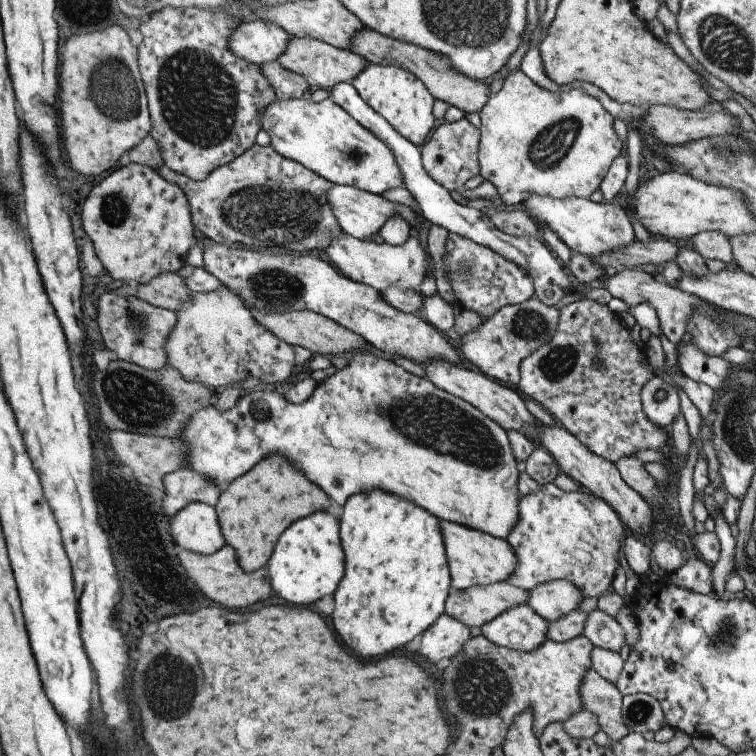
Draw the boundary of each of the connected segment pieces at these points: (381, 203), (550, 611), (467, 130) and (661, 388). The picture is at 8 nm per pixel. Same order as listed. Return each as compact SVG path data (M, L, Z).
M333 185L326 192L326 201L342 232L356 239L366 239L377 234L385 221L395 213L401 215L407 222L420 222L419 228L422 222L428 222L425 219L416 220L417 212L405 205L390 203L378 194L368 193L349 185Z
M559 579L528 590L527 606L546 621L556 621L577 609L583 597L577 587Z
M465 116L458 122L438 125L428 136L421 148L421 164L423 170L446 191L462 192L467 182L479 177L480 166L478 159L480 132Z
M657 375L641 387L640 397L643 414L656 427L668 426L680 413L680 398L676 388Z

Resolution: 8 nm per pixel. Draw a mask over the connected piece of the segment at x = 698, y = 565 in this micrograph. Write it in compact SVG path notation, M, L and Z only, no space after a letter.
M700 556L689 557L680 569L668 573L665 581L696 593L709 595L713 592L711 568L712 566L704 563Z

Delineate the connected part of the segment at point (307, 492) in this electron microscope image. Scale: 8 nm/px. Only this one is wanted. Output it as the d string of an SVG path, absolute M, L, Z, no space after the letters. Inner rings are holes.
M272 456L236 478L219 494L214 506L225 545L234 548L239 566L252 573L266 567L282 532L295 521L330 506L328 496L310 482L286 460Z

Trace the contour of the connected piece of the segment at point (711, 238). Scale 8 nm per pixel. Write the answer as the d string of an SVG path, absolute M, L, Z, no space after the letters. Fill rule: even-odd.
M705 231L688 240L703 259L717 259L726 264L732 262L733 253L728 236L717 231Z

